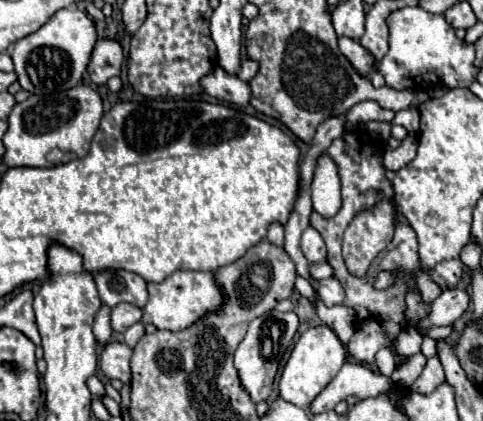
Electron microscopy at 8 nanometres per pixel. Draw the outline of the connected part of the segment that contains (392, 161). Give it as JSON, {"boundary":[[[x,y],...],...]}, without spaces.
{"boundary":[[[406,136],[406,138],[402,140],[400,148],[388,150],[388,152],[384,154],[384,166],[386,166],[388,170],[394,170],[394,172],[396,172],[396,170],[404,168],[408,162],[414,160],[416,150],[418,150],[418,140],[416,140],[416,136]]]}

